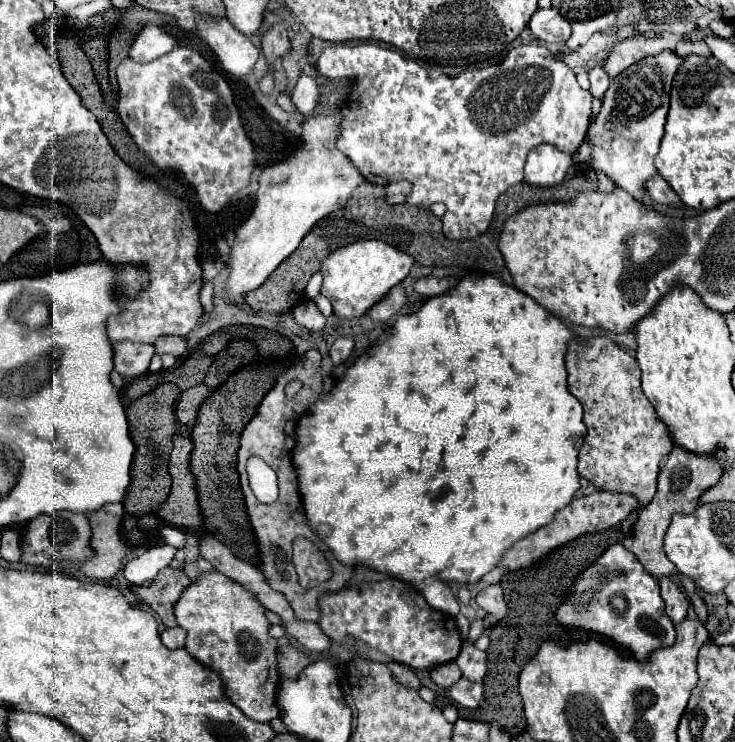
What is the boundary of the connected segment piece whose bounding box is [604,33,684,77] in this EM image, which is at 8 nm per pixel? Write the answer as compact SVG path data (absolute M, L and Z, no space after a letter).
M660 33L658 39L644 39L644 37L624 39L622 43L618 43L610 51L610 55L604 63L604 69L610 77L616 77L626 67L630 67L632 63L636 63L636 61L640 61L648 55L656 55L662 49L672 49L674 51L678 41L684 41L684 37L678 37L674 33Z

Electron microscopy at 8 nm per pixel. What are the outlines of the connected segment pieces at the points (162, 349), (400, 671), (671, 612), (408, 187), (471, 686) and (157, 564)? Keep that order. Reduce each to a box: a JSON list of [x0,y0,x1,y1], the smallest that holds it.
[[154,335,188,357],[388,663,420,689],[660,579,690,625],[386,181,412,205],[448,677,482,709],[124,545,176,585]]

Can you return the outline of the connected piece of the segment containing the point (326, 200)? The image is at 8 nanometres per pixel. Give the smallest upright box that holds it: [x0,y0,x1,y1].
[224,113,364,301]

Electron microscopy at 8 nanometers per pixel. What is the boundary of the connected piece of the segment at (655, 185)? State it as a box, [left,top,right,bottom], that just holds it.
[646,175,680,205]

